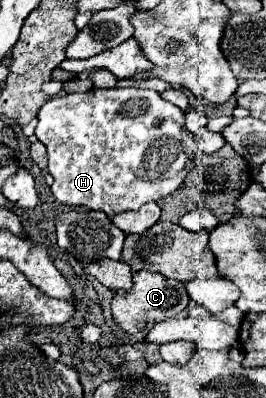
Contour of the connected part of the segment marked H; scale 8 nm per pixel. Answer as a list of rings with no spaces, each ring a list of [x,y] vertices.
[[[114,87],[114,89],[90,89],[86,93],[66,93],[66,95],[58,95],[52,97],[50,101],[46,101],[40,109],[38,109],[38,127],[36,127],[36,137],[46,145],[48,149],[48,173],[54,177],[52,183],[52,195],[58,203],[62,205],[74,205],[74,207],[88,207],[88,209],[98,209],[104,211],[108,217],[116,215],[116,213],[124,213],[124,211],[138,211],[142,205],[158,201],[170,193],[174,193],[182,181],[186,179],[188,171],[194,167],[194,157],[198,153],[196,143],[194,143],[194,135],[190,133],[190,129],[186,127],[186,119],[184,119],[184,111],[172,103],[168,103],[166,99],[160,97],[160,93],[150,91],[150,89],[136,89],[136,87]]]

